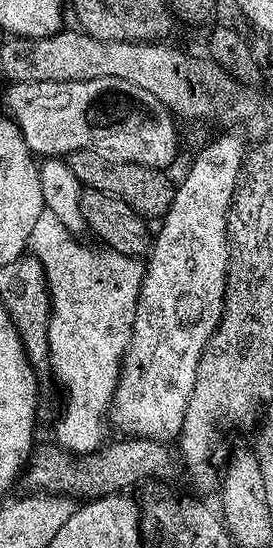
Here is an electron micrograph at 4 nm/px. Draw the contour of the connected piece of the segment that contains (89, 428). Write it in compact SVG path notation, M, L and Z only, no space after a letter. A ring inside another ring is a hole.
M45 208L39 215L39 220L35 222L35 231L31 231L29 236L28 248L31 250L32 256L36 257L38 263L45 268L45 280L49 290L49 359L48 364L53 365L53 373L57 376L59 384L65 388L65 410L61 413L61 418L57 421L57 437L56 444L62 449L69 452L70 455L92 455L106 444L105 429L107 430L107 418L109 416L109 406L113 403L113 396L117 390L119 383L119 375L121 374L121 361L125 357L125 349L129 345L131 339L131 331L135 323L135 307L139 299L139 291L143 283L143 275L145 274L145 266L136 257L125 257L122 253L115 253L111 249L102 248L101 253L93 254L85 245L80 245L78 238L70 233L67 227L63 227L63 223L59 223L59 219L53 212Z

